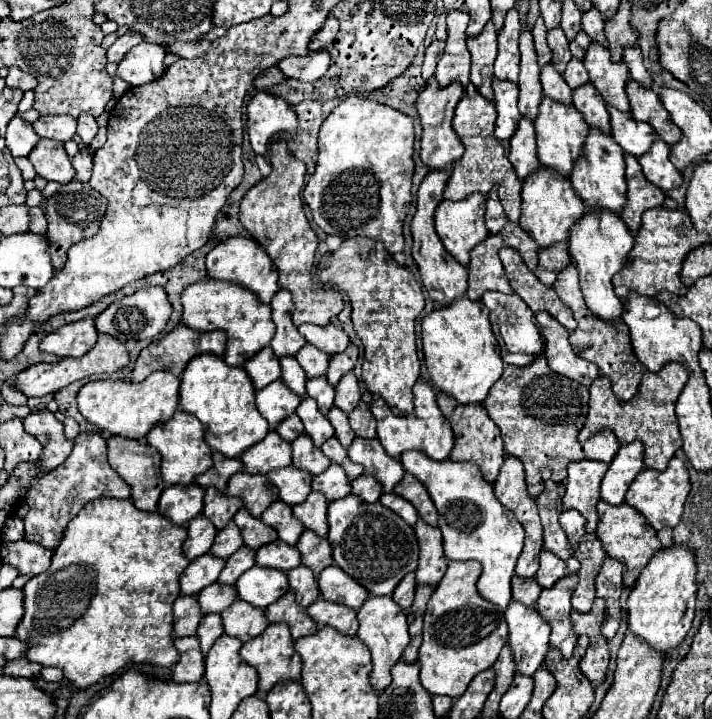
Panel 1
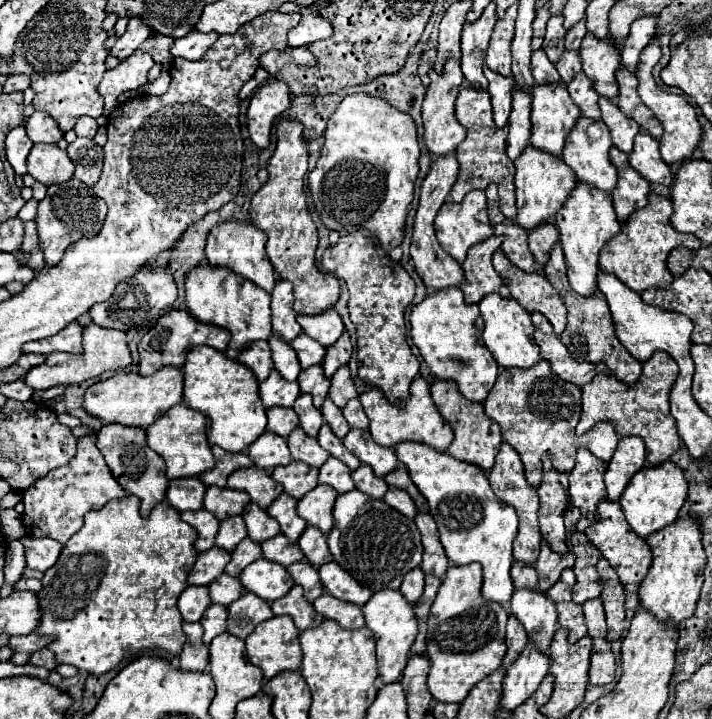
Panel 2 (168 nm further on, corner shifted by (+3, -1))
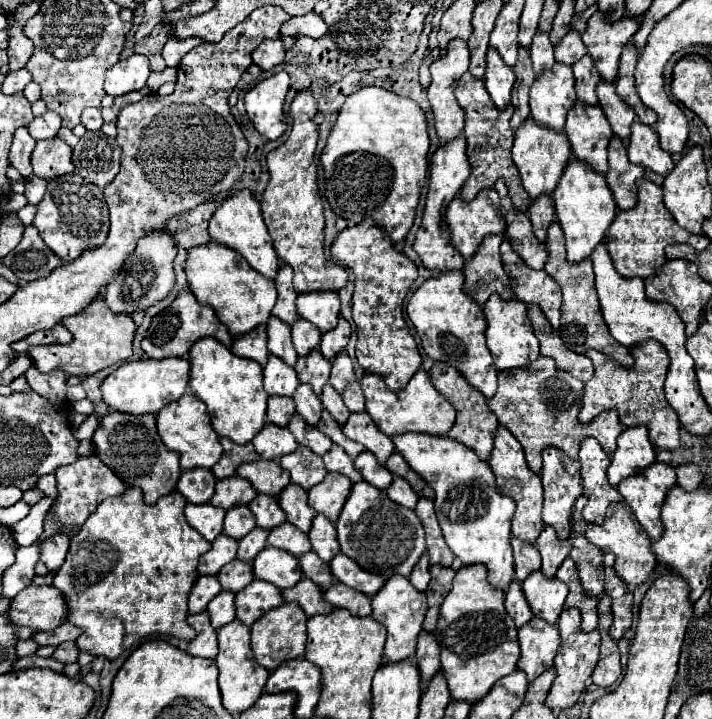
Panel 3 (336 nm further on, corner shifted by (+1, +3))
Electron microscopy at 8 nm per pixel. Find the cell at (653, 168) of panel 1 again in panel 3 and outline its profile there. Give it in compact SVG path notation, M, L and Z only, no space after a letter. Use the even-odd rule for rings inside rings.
M635 122L631 126L631 140L627 146L627 154L633 164L649 168L661 176L667 176L675 166L671 154L661 150L657 132L641 122Z

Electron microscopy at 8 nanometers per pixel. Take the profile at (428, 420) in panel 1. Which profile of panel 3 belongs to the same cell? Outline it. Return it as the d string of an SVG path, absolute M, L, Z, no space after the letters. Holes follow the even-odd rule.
M417 370L411 382L407 384L407 388L399 392L391 392L385 386L383 378L377 374L365 374L359 384L365 394L367 414L373 418L375 426L387 436L397 436L403 432L423 432L423 434L433 434L433 436L447 436L447 432L455 424L453 406L445 398L441 398L441 394L437 394L425 370Z

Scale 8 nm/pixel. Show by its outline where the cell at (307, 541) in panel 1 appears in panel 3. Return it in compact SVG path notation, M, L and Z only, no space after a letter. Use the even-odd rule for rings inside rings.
M321 514L315 516L313 526L309 530L309 540L313 546L313 552L323 560L329 562L333 556L337 556L341 550L337 546L337 532L335 532L335 524L329 522L327 518L323 518Z

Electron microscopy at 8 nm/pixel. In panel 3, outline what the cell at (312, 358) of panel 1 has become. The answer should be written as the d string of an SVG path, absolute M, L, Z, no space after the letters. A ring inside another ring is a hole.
M297 320L293 326L293 344L299 356L307 356L311 350L315 350L321 342L321 332L317 330L317 326L313 326L311 322L305 320Z

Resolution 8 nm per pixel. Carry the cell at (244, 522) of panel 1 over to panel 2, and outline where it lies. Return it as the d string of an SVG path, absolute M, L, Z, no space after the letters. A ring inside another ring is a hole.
M249 502L241 516L247 524L247 532L253 542L261 544L279 534L279 522L275 522L275 518L267 514L267 510L255 506L255 502Z

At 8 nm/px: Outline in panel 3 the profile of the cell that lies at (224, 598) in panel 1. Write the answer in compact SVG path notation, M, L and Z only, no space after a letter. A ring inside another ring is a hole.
M233 560L233 562L229 562L227 566L223 566L219 570L217 580L219 580L223 590L239 592L239 590L243 590L253 580L253 568L251 568L249 562Z

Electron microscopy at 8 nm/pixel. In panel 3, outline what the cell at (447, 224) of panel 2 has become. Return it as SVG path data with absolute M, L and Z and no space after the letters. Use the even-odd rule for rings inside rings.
M493 188L481 190L471 202L463 202L459 198L453 198L453 202L445 210L445 222L447 222L447 228L451 232L451 244L453 244L453 248L459 254L463 254L465 260L469 260L475 254L477 246L481 244L481 240L487 234L505 232L505 222L503 222L501 210L499 210L499 194Z

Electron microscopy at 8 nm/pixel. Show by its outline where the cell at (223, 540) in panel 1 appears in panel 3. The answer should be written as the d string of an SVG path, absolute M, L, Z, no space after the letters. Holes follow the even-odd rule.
M237 506L231 508L225 514L225 526L223 526L223 534L227 534L229 538L241 540L245 534L249 534L255 528L255 518L251 514L251 510L247 506Z

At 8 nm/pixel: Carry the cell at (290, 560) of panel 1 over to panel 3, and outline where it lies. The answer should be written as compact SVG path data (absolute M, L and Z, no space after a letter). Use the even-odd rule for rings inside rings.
M283 522L281 526L273 528L269 532L269 538L267 538L269 546L275 546L275 548L281 548L285 552L289 552L291 556L299 558L301 554L309 552L311 550L311 544L309 544L309 538L307 534L303 534L301 530L297 530L293 524L289 522Z

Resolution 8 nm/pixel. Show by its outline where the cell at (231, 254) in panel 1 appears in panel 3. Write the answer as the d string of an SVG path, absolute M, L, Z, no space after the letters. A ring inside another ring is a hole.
M239 190L235 192L231 198L227 198L211 216L209 220L209 236L213 242L219 242L235 252L239 252L253 270L257 270L259 274L263 274L265 278L275 278L279 272L279 258L273 250L273 242L271 236L267 232L267 226L263 222L261 210L259 210L259 202L255 200L255 196L249 190Z

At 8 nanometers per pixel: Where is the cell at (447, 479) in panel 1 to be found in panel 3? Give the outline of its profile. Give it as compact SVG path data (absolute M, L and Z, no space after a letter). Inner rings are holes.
M407 432L395 436L393 444L405 462L435 490L439 526L451 552L463 564L485 564L489 570L489 584L507 590L515 580L511 554L511 518L515 514L515 502L497 492L489 464L479 460L467 446L443 436Z

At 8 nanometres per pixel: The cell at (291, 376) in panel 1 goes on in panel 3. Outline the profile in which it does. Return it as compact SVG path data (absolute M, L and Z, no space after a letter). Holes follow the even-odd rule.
M269 318L267 322L267 336L269 336L269 352L277 358L281 358L285 364L295 366L297 362L297 352L293 348L291 342L291 328L285 326L285 322L281 322L279 318Z

